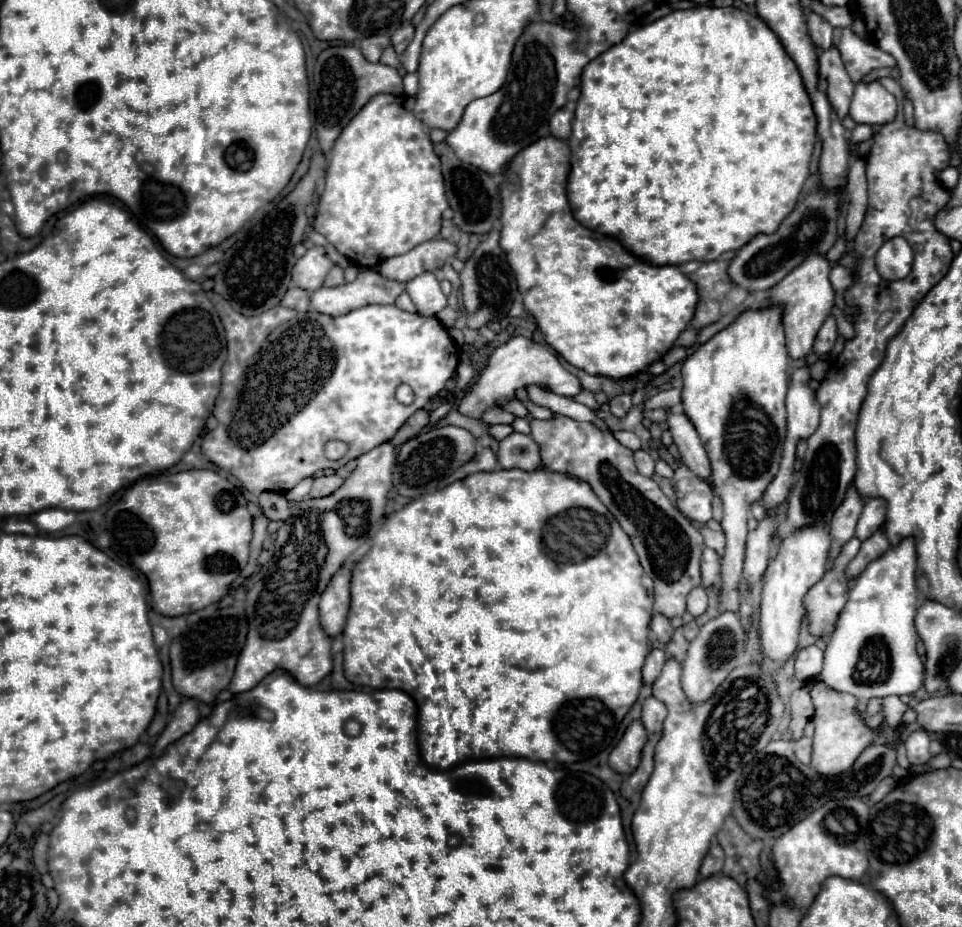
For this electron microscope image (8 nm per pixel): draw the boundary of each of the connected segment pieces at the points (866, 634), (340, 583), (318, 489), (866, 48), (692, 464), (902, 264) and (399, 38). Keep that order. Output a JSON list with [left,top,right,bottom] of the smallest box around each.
[[819,538,925,700],[319,566,351,638],[309,474,343,498],[839,28,897,84],[667,412,711,478],[881,236,913,280],[393,22,415,54]]

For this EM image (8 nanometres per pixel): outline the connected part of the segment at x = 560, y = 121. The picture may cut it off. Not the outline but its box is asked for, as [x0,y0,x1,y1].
[549,108,573,140]

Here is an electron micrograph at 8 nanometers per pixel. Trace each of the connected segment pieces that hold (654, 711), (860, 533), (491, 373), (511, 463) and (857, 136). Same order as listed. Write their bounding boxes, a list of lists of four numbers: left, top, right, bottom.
[[641,696,667,734],[855,498,885,542],[457,336,581,420],[497,432,541,470],[853,124,873,144]]

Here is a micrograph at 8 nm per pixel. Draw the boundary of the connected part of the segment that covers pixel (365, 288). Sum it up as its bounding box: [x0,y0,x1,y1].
[311,270,403,316]

